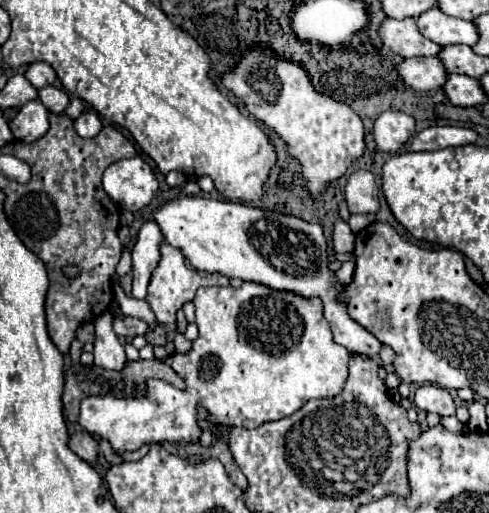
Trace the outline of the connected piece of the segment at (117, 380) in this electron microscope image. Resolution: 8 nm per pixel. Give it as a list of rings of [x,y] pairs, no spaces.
[[[127,360],[127,366],[123,368],[123,372],[115,372],[115,370],[103,370],[101,366],[83,366],[83,364],[71,364],[67,368],[67,382],[65,382],[65,394],[63,394],[63,404],[65,404],[65,416],[69,422],[75,422],[79,416],[79,404],[83,398],[93,396],[93,394],[113,394],[113,396],[141,396],[143,388],[145,388],[145,380],[147,378],[161,378],[167,380],[169,384],[183,388],[183,380],[171,370],[171,366],[159,362],[159,360]]]

